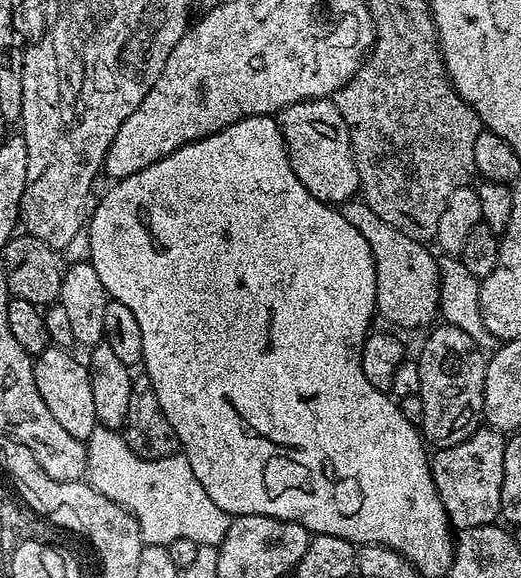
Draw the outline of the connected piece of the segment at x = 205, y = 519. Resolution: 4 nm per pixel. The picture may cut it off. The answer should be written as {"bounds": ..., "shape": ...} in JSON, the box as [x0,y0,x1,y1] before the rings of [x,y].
{"bounds":[87,427,230,546],"shape":[[[100,427],[90,435],[87,448],[89,484],[133,514],[139,523],[144,544],[169,546],[175,539],[191,539],[197,546],[218,546],[223,535],[227,535],[230,514],[225,513],[223,507],[211,503],[211,495],[203,491],[185,456],[170,455],[158,461],[148,461],[131,451],[118,430]]]}

